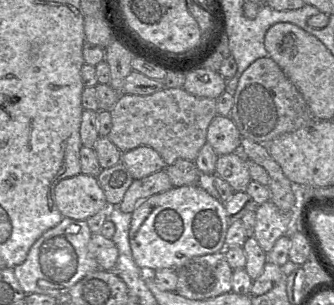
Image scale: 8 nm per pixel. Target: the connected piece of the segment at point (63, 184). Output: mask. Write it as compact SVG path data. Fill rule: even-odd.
M83 173L59 181L54 197L63 217L76 220L87 220L109 207L97 178Z

